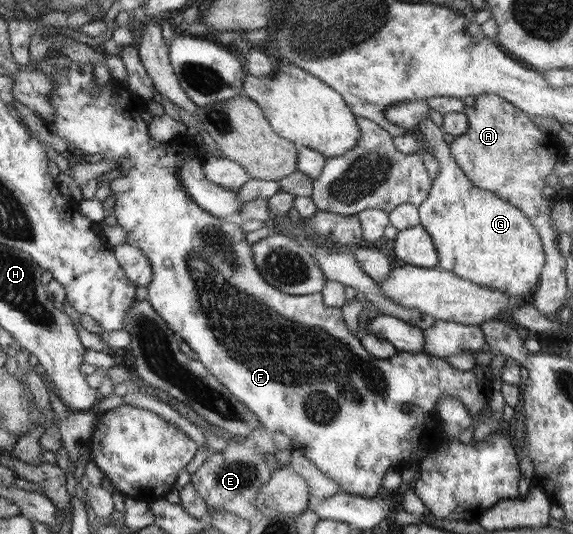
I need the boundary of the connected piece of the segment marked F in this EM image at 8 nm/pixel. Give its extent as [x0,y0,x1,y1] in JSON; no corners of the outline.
[46,52,491,497]

